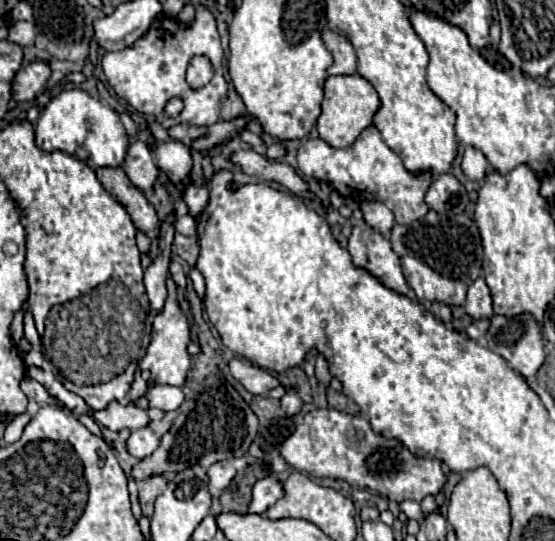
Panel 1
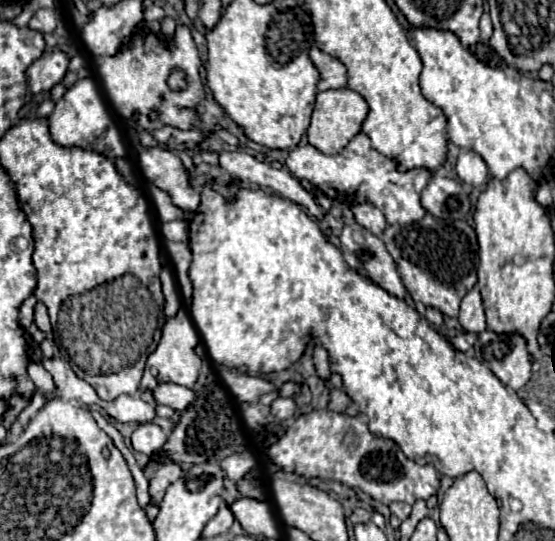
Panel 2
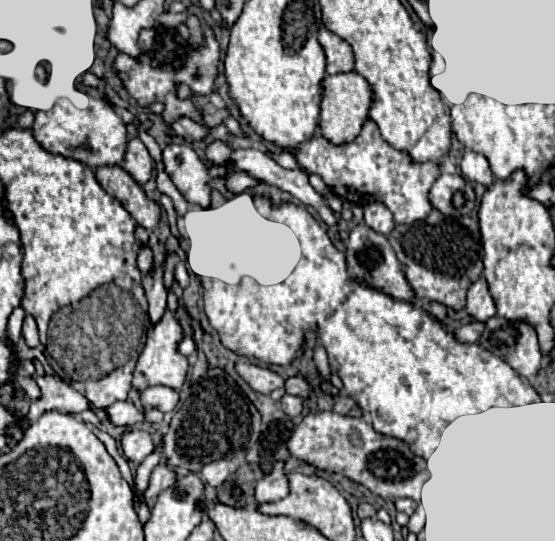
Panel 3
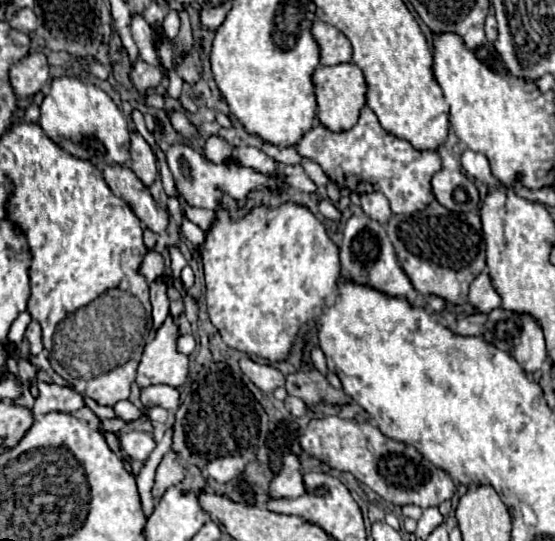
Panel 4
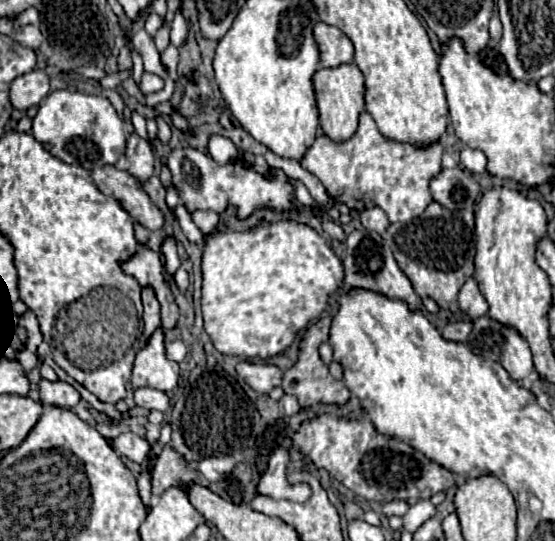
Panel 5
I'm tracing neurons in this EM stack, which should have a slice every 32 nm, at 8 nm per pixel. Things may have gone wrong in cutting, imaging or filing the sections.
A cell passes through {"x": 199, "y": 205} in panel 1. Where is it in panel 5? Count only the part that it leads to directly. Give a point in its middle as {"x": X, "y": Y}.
{"x": 204, "y": 185}

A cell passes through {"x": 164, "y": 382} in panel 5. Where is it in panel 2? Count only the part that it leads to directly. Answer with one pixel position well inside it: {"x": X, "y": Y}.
{"x": 176, "y": 362}

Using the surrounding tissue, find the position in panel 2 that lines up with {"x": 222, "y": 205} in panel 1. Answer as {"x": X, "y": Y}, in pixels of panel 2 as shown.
{"x": 215, "y": 206}

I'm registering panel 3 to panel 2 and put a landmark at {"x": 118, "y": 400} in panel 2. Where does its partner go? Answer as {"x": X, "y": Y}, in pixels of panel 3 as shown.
{"x": 109, "y": 407}

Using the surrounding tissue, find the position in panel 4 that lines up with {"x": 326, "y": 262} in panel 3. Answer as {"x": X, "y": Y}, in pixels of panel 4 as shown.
{"x": 322, "y": 255}

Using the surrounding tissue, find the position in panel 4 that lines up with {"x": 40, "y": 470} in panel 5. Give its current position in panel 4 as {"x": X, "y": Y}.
{"x": 38, "y": 471}

